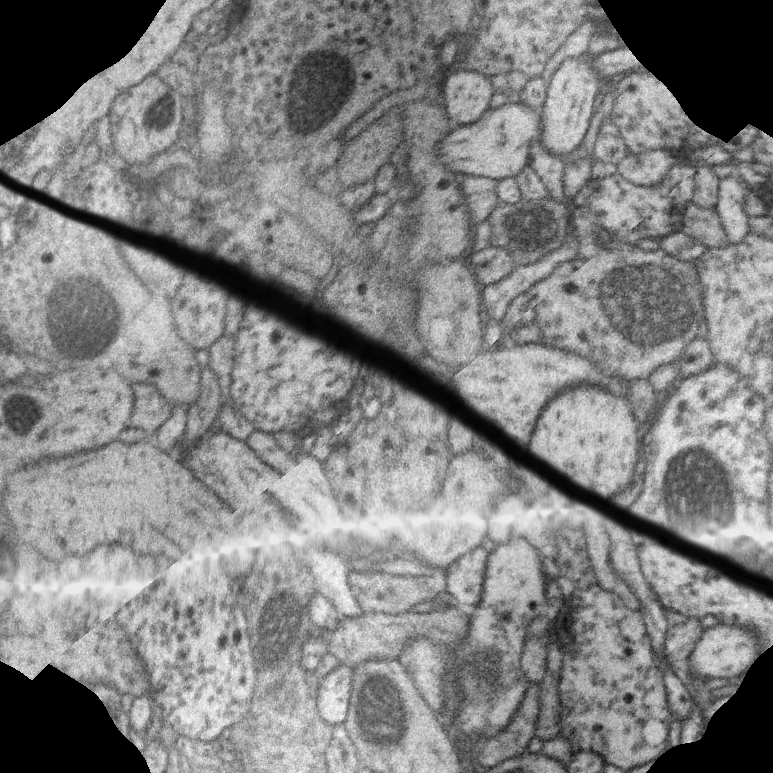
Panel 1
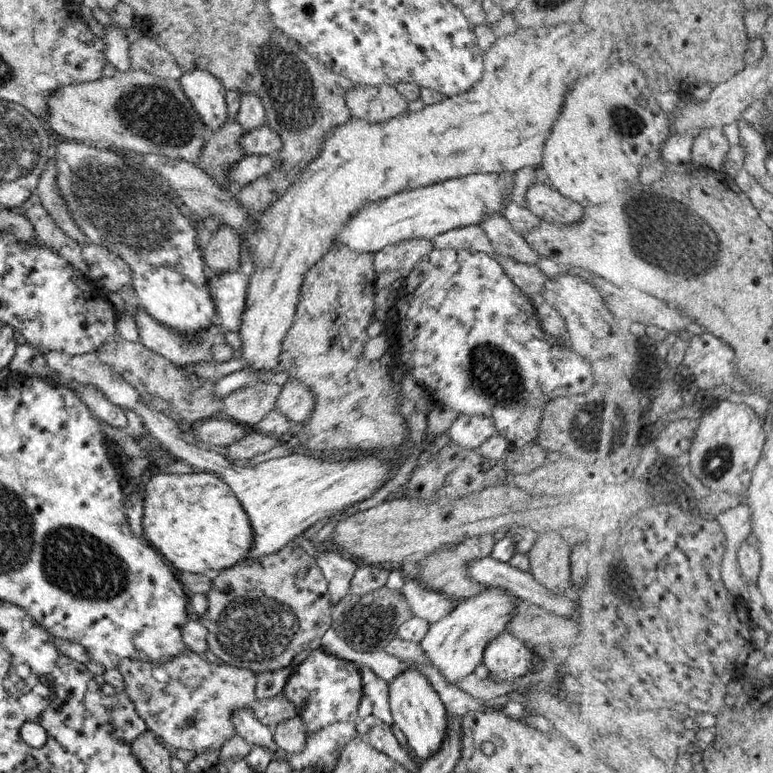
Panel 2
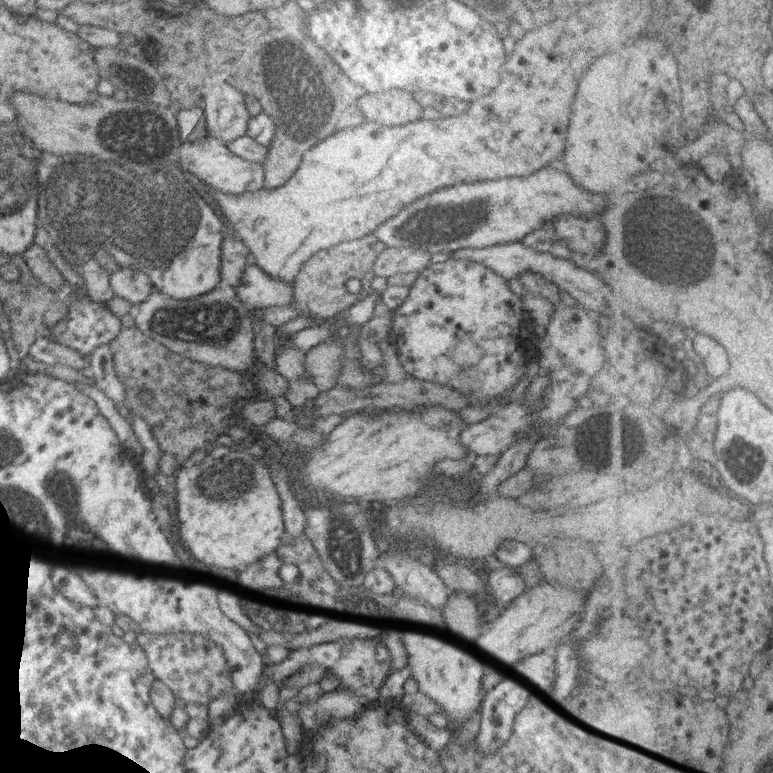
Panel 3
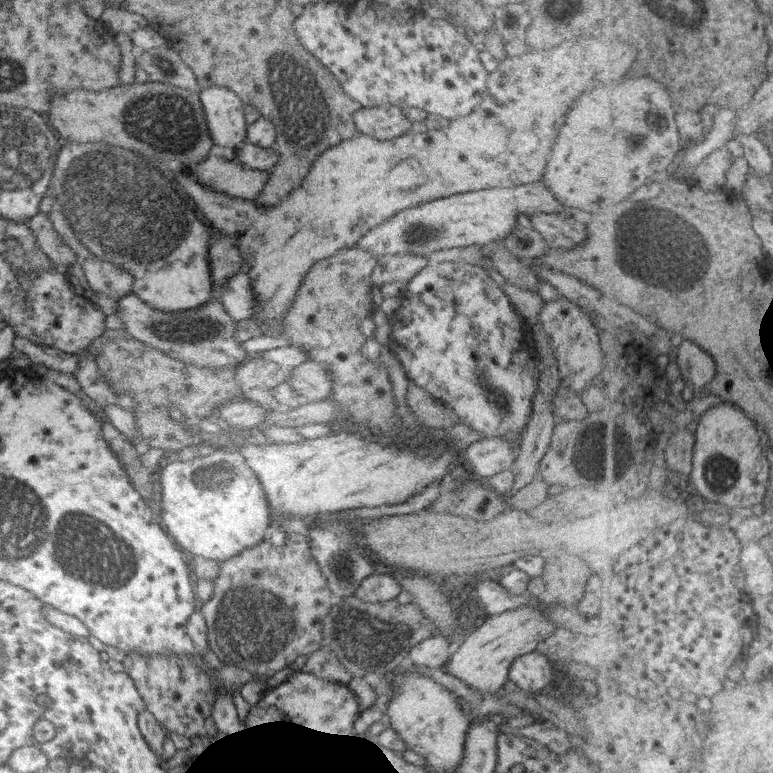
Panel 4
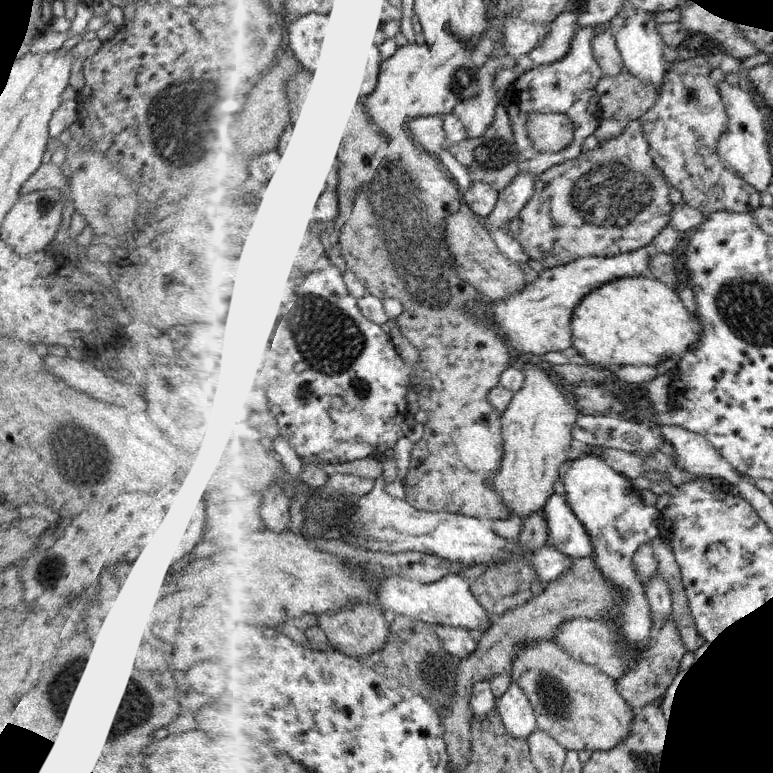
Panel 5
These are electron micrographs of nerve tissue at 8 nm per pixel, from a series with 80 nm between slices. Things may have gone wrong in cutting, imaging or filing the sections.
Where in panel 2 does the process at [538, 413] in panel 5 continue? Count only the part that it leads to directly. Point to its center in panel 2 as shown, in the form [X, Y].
[498, 127]

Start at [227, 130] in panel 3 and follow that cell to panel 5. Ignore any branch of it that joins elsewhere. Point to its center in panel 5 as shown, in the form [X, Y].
[514, 709]

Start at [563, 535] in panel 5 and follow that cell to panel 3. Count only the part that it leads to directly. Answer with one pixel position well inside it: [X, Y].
[258, 290]

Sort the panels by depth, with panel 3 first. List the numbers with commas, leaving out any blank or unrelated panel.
3, 4, 2, 1, 5

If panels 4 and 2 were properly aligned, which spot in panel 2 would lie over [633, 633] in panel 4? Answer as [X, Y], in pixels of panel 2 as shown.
[622, 628]

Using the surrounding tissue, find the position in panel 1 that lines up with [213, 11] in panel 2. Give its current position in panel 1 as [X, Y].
[272, 745]

